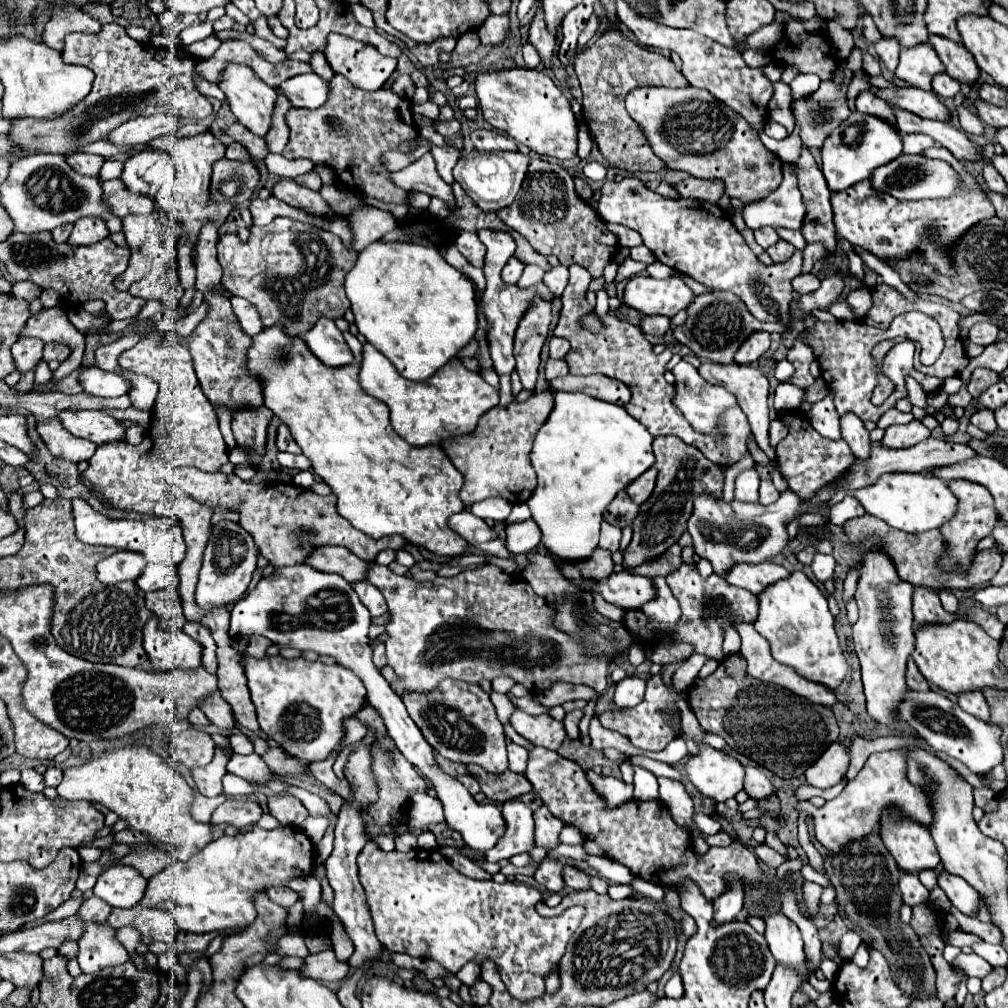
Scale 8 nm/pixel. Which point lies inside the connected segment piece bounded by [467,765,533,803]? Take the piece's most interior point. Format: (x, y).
(497, 787)

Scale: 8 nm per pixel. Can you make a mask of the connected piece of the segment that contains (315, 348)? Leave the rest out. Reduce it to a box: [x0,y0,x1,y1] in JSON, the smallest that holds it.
[303,317,355,367]

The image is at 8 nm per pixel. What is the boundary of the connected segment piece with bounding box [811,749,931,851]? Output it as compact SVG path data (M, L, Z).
M901 749L869 755L863 769L857 773L855 779L847 783L841 795L827 801L823 807L811 811L815 819L815 837L829 851L841 851L841 847L849 843L851 839L859 839L875 831L875 827L879 825L883 807L889 803L901 807L905 815L913 817L915 821L921 821L923 825L929 825L931 821L931 809L927 805L929 803L927 795L923 793L921 787L915 787L907 781L905 753Z

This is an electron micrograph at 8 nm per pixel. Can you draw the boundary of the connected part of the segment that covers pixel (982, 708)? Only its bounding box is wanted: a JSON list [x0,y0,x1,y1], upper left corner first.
[957,689,989,719]

